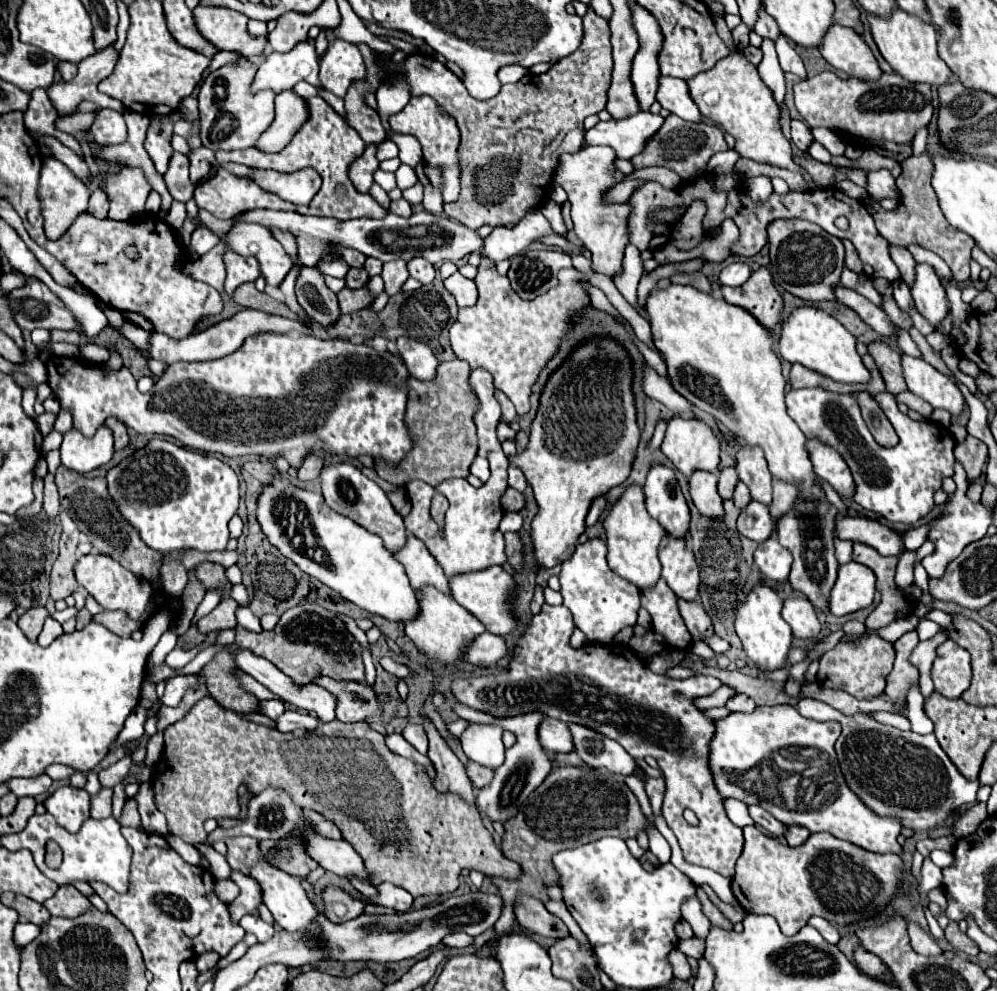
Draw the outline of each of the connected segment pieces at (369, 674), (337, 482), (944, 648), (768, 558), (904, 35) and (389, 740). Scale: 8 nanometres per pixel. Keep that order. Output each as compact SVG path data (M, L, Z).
M362 647L362 650L362 657L366 672L366 679L364 681L364 685L370 685L370 687L372 687L372 685L374 685L374 677L376 677L376 669L374 669L372 655L369 651L370 648Z
M352 463L326 465L320 471L320 485L322 485L322 495L328 503L328 507L332 507L340 515L350 517L352 521L356 521L358 525L368 529L370 533L380 535L386 549L396 551L398 547L402 547L406 543L406 529L402 523L402 517L394 511L386 493L372 479L362 475L360 469L356 469Z
M952 639L944 641L938 647L934 667L932 667L932 681L938 693L944 693L950 699L960 697L972 681L972 667L970 667L970 653L958 647Z
M770 537L770 539L766 539L764 543L758 545L758 549L754 553L754 563L758 565L762 575L766 575L768 579L784 581L790 573L792 555L790 555L788 549L784 549L778 543L778 539Z
M894 7L890 17L868 15L868 23L870 23L872 37L882 53L882 57L890 63L890 67L898 75L906 77L912 83L922 81L922 83L930 83L934 87L940 87L950 81L952 71L948 71L948 65L940 59L940 55L936 51L938 33L932 23L924 23L920 17L910 15L910 13L902 11L900 7Z
M386 735L386 745L388 745L388 749L390 749L392 753L396 753L396 755L400 755L400 757L408 757L408 759L420 763L422 767L426 767L428 775L432 777L432 761L430 761L426 755L420 755L402 735Z

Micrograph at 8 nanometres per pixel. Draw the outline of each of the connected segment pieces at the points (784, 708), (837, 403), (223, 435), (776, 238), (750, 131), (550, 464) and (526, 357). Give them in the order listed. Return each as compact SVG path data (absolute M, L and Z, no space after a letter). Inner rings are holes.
M774 705L774 707L756 707L754 713L732 713L728 715L726 719L720 719L716 721L716 735L712 739L712 755L710 755L710 763L712 763L712 773L714 773L714 779L716 779L716 787L720 791L720 795L726 795L726 797L734 797L734 799L740 799L744 801L746 805L762 805L762 801L758 799L758 795L752 795L748 793L742 785L740 785L740 779L742 775L760 765L762 759L778 753L780 749L788 749L788 747L796 747L796 749L802 749L804 755L800 759L804 759L806 763L806 779L812 779L814 781L814 791L812 791L812 809L786 809L786 807L778 807L770 801L764 801L764 809L768 813L772 813L778 821L782 823L798 823L810 831L828 831L832 833L834 837L838 839L844 839L848 843L854 843L862 849L868 849L868 851L876 851L876 853L900 853L902 847L898 845L896 837L900 835L902 831L902 823L900 819L896 817L880 817L876 815L870 807L866 807L858 795L846 785L846 779L840 771L840 765L836 761L836 753L834 753L834 743L840 735L840 725L838 721L814 721L814 719L806 719L802 717L794 707L790 705Z
M820 387L792 389L786 395L786 407L788 415L798 423L806 437L828 443L844 457L856 485L852 501L892 523L912 525L926 517L934 509L934 493L942 487L946 477L954 475L956 441L952 433L928 419L914 421L900 413L894 395L890 395L890 423L900 437L900 443L894 449L884 449L874 441L862 419L858 401L852 395L840 395Z
M260 333L260 335L252 335L244 341L244 345L234 351L232 355L226 355L222 359L216 361L206 361L206 363L174 363L170 365L162 377L154 383L152 391L148 395L138 393L138 387L134 383L134 377L130 373L130 369L122 367L120 371L112 371L112 373L102 373L102 367L98 367L96 371L92 371L92 365L82 363L78 359L64 359L64 357L56 357L50 359L46 363L48 367L48 385L52 387L52 391L56 393L60 405L68 411L72 411L74 415L74 427L82 431L82 435L94 435L96 429L100 427L100 423L104 423L108 417L118 417L124 425L132 427L136 433L142 435L168 435L178 439L182 445L190 447L190 449L200 449L206 453L220 453L224 457L244 457L244 455L264 455L264 457L284 457L290 461L290 465L300 467L300 463L304 461L304 457L314 451L314 449L326 449L334 455L348 455L348 457L358 457L358 455L370 455L370 457L382 457L388 463L398 463L398 459L404 459L404 455L410 451L412 447L412 439L408 435L408 429L404 427L404 409L406 409L406 379L408 379L408 369L404 367L404 363L400 361L400 357L384 351L378 353L376 349L372 349L366 343L350 343L350 341L342 341L342 339L328 339L328 341L320 341L312 335L302 335L302 337L290 337L290 335L280 335L280 333Z
M778 219L768 225L770 273L774 283L806 301L834 301L834 287L840 285L844 269L844 245L814 223L800 219Z
M714 15L714 23L716 23L716 29L718 29L718 35L728 45L730 55L720 59L720 63L716 63L714 69L710 69L706 73L700 73L700 75L696 75L696 77L686 81L692 101L698 105L702 115L706 115L714 123L722 125L722 129L726 131L724 134L726 143L729 148L736 149L736 153L740 157L754 159L758 163L770 163L770 165L776 165L776 167L782 169L798 172L804 177L812 190L823 189L812 181L812 178L804 169L798 167L792 161L790 141L780 131L780 111L778 111L778 105L780 107L784 105L784 91L786 89L784 89L784 71L782 71L782 67L778 63L778 55L776 55L774 43L764 39L764 43L762 43L764 59L762 59L762 63L756 69L744 57L744 53L734 45L732 33L726 27L726 21L720 19L718 15Z
M592 339L578 347L570 359L548 379L538 415L530 429L530 443L522 455L514 455L514 463L524 471L528 483L534 489L538 513L532 519L532 545L538 567L552 569L558 563L570 559L576 549L578 537L584 533L586 513L594 497L604 495L612 487L624 483L630 475L630 467L640 441L640 429L636 425L634 395L630 391L632 365L626 351L610 339Z
M482 253L478 275L474 279L478 287L478 301L468 309L460 309L458 319L450 327L452 351L458 359L468 361L472 369L486 369L494 375L494 385L514 403L518 415L530 411L532 385L538 381L540 371L556 355L562 337L572 327L572 317L590 305L590 295L582 287L588 277L576 269L562 269L558 273L558 285L546 295L538 295L532 301L520 299L510 281L496 271L494 261Z

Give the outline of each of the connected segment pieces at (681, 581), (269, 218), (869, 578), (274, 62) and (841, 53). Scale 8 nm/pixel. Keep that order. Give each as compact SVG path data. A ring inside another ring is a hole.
M664 533L662 543L658 547L658 559L662 563L662 577L666 579L668 587L678 597L694 601L698 597L700 587L700 569L686 539L678 539L670 533Z
M260 209L260 211L248 211L244 213L248 215L248 219L240 219L240 215L236 217L236 223L238 221L244 221L244 223L258 223L258 225L264 225L264 227L280 227L280 229L286 229L290 231L296 239L298 239L298 249L310 249L310 257L306 259L298 259L298 265L294 267L296 271L296 279L298 279L298 267L312 267L316 263L320 263L320 259L324 259L324 249L328 247L328 243L340 243L344 247L352 247L360 253L364 253L366 257L376 257L380 259L382 263L386 261L394 261L394 259L404 259L404 261L410 261L414 257L422 257L426 261L430 261L432 265L440 265L444 261L460 261L464 255L470 255L474 251L482 251L484 247L484 239L474 231L474 229L468 229L464 227L462 223L456 223L454 219L448 219L444 215L432 215L432 213L426 213L426 211L420 211L420 213L412 213L410 217L400 217L400 215L394 215L394 213L388 213L384 219L350 219L350 221L336 221L336 219L320 219L320 217L304 217L304 215L296 215L296 213L284 213L284 211L272 211L272 209Z
M856 561L840 565L838 579L828 599L830 613L842 617L868 607L874 601L874 591L876 591L876 575L868 567Z
M300 43L296 45L290 53L270 53L268 59L264 63L260 63L258 71L256 71L256 77L254 77L254 83L252 83L252 93L258 93L258 91L264 91L264 89L270 89L274 91L276 95L286 91L286 89L292 89L298 81L308 81L312 83L314 87L318 87L320 91L320 97L338 113L344 117L344 101L340 97L336 97L334 93L330 93L328 89L322 87L320 79L318 79L318 59L316 59L316 53L314 53L314 47L312 43Z
M834 23L824 33L818 51L834 69L844 71L846 75L860 79L878 79L882 75L870 47L848 27Z

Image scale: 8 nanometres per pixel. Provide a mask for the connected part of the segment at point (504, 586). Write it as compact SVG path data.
M492 565L482 571L454 575L448 579L448 585L450 585L450 595L456 599L456 603L460 603L466 611L470 611L476 619L480 619L480 623L486 627L488 633L506 635L516 627L516 619L510 613L510 603L508 603L510 593L514 589L514 581L502 567Z

